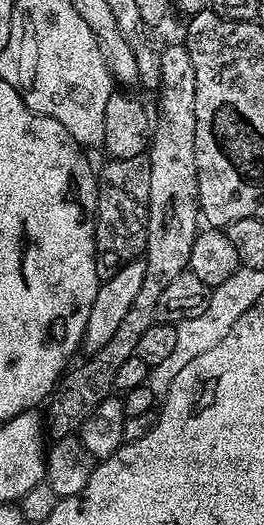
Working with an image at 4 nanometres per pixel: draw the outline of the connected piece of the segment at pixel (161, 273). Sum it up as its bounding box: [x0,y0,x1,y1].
[44,41,200,439]

